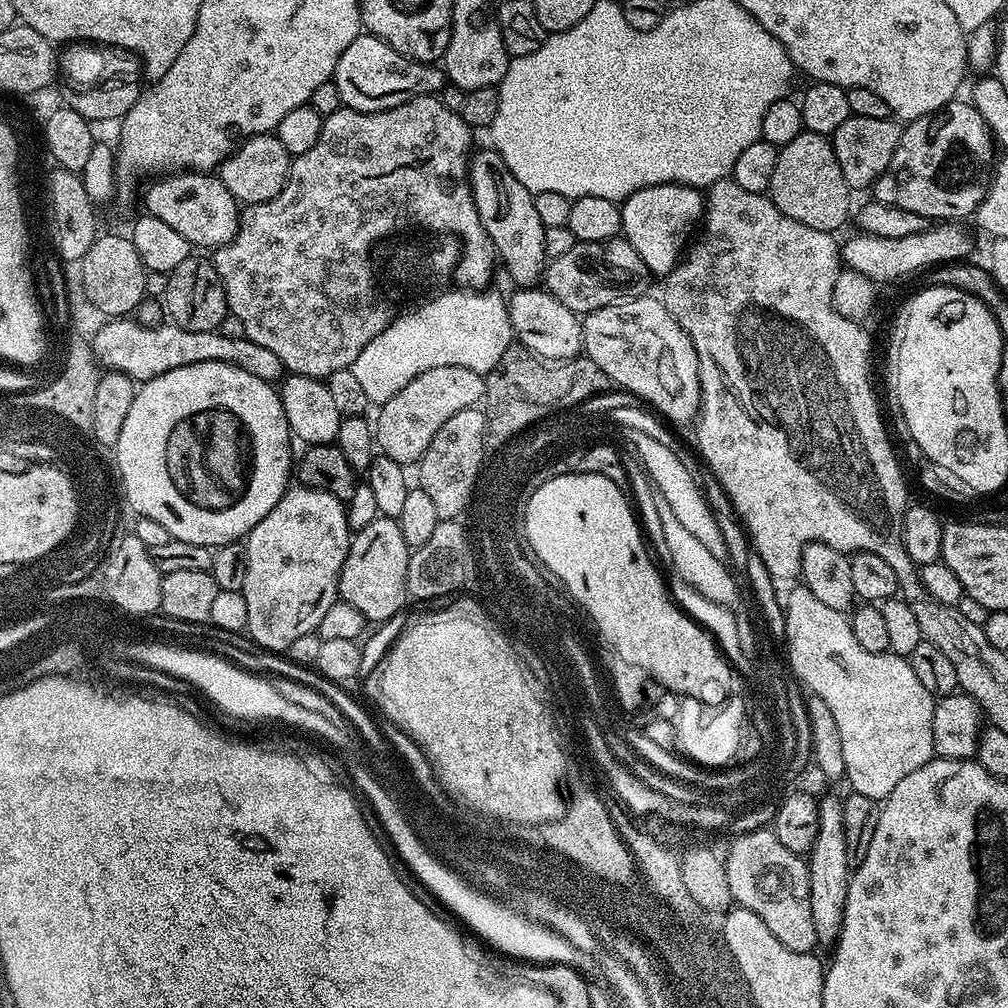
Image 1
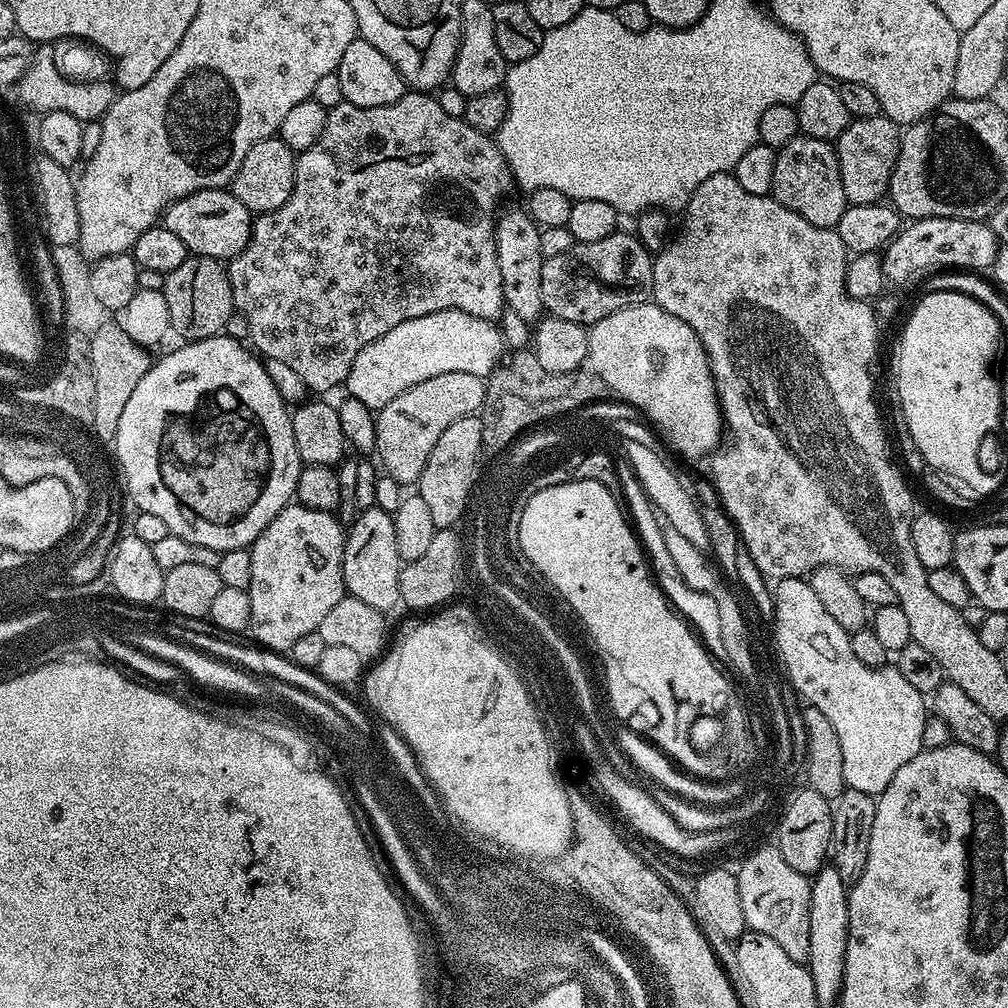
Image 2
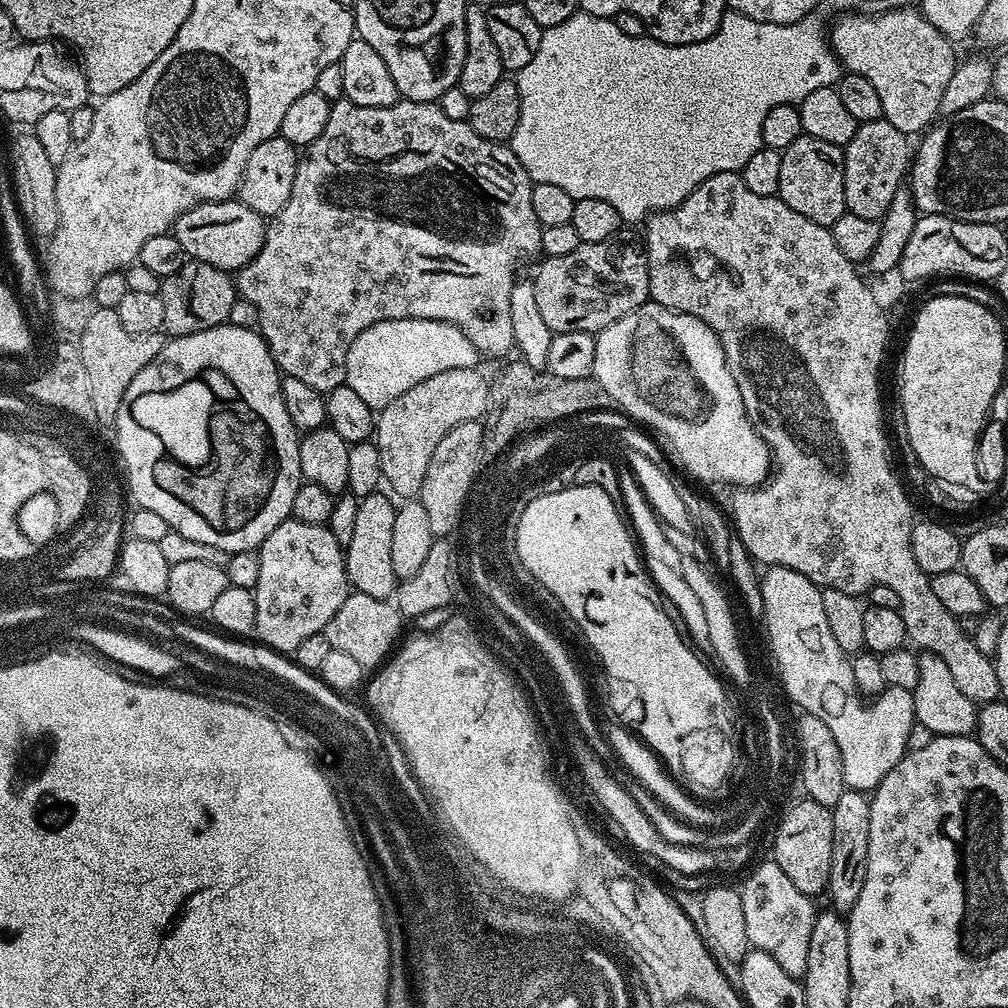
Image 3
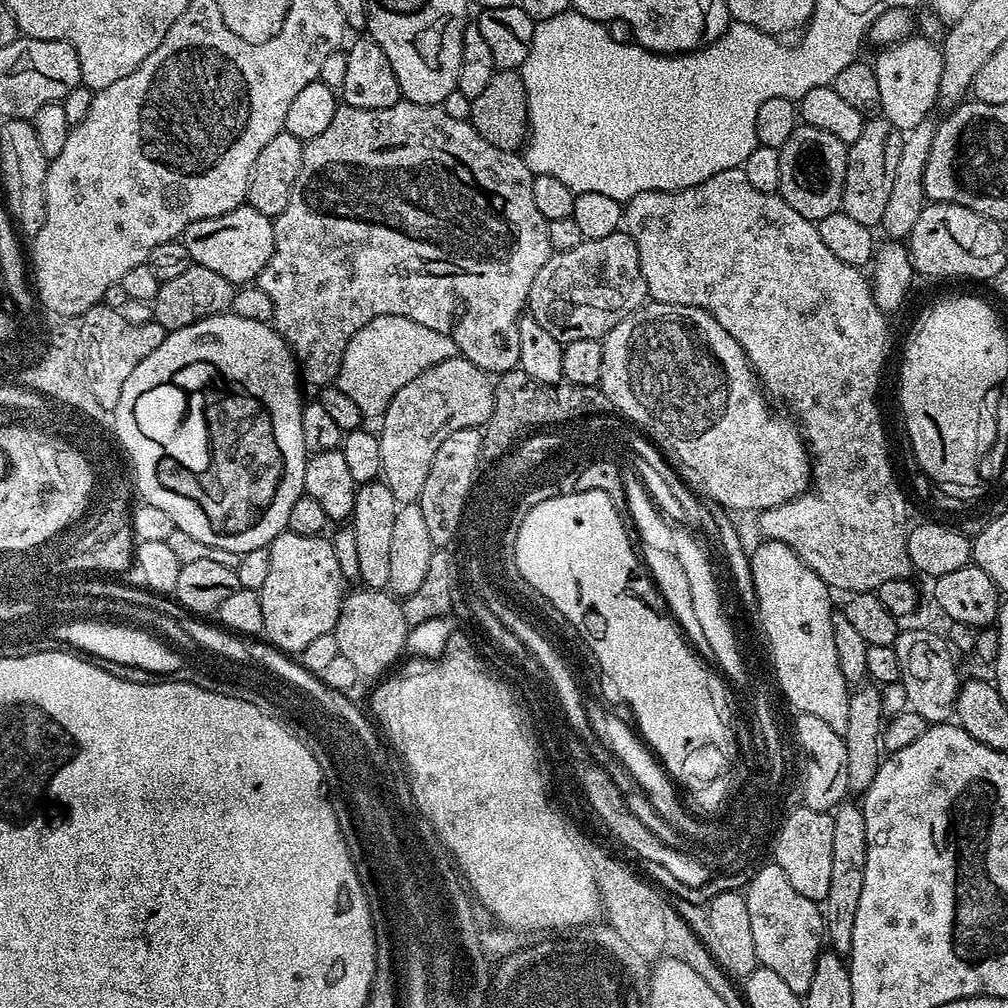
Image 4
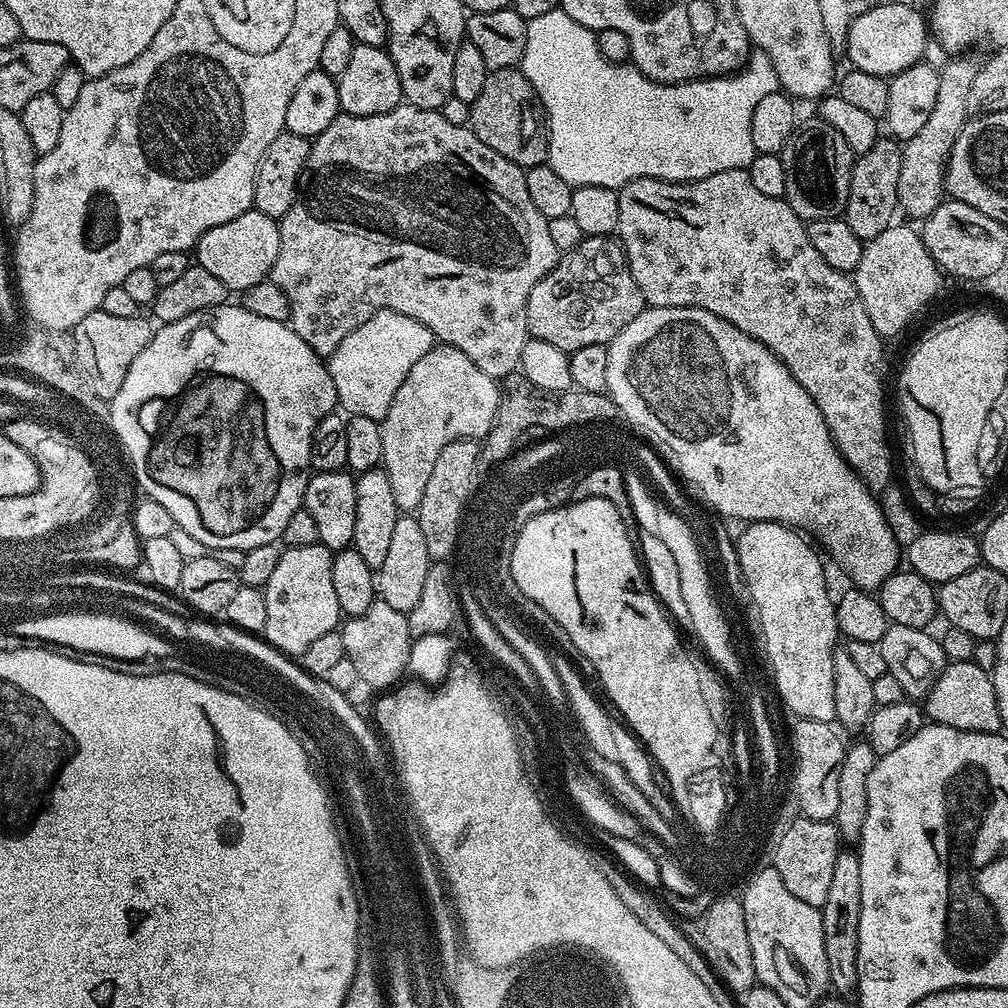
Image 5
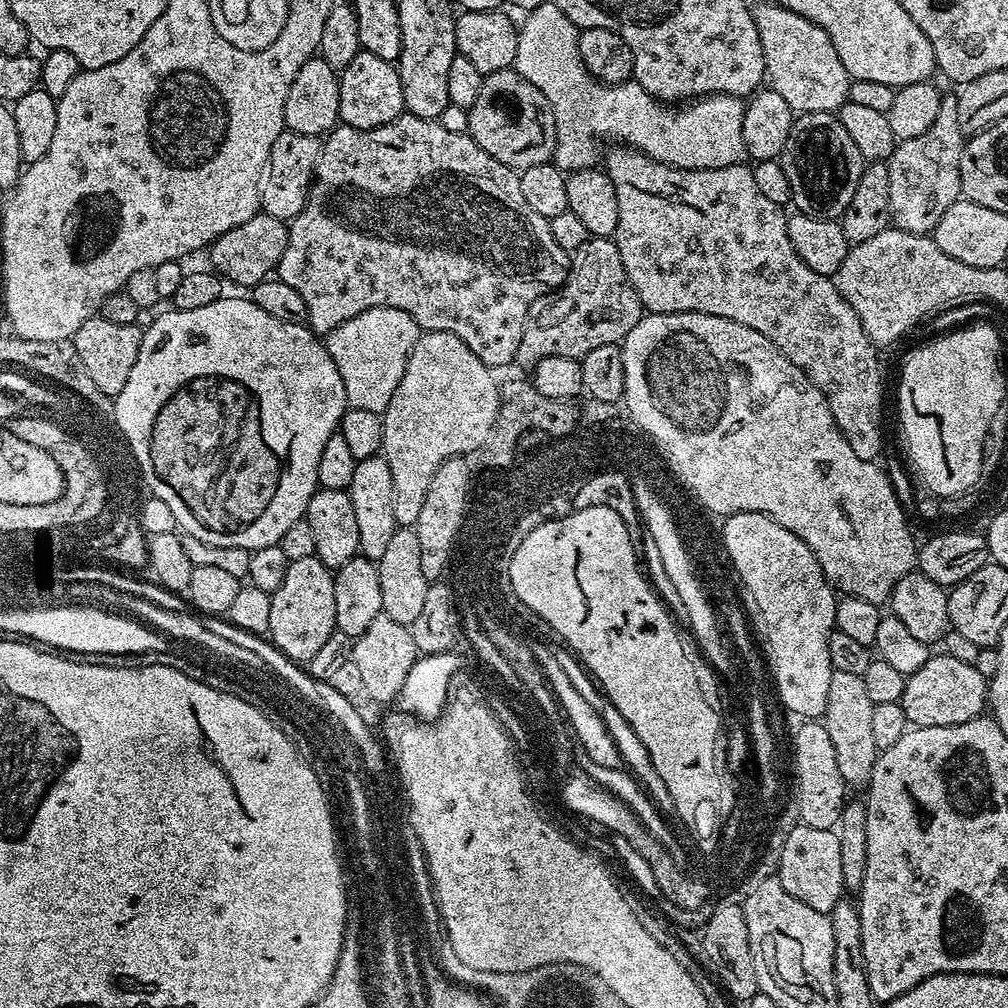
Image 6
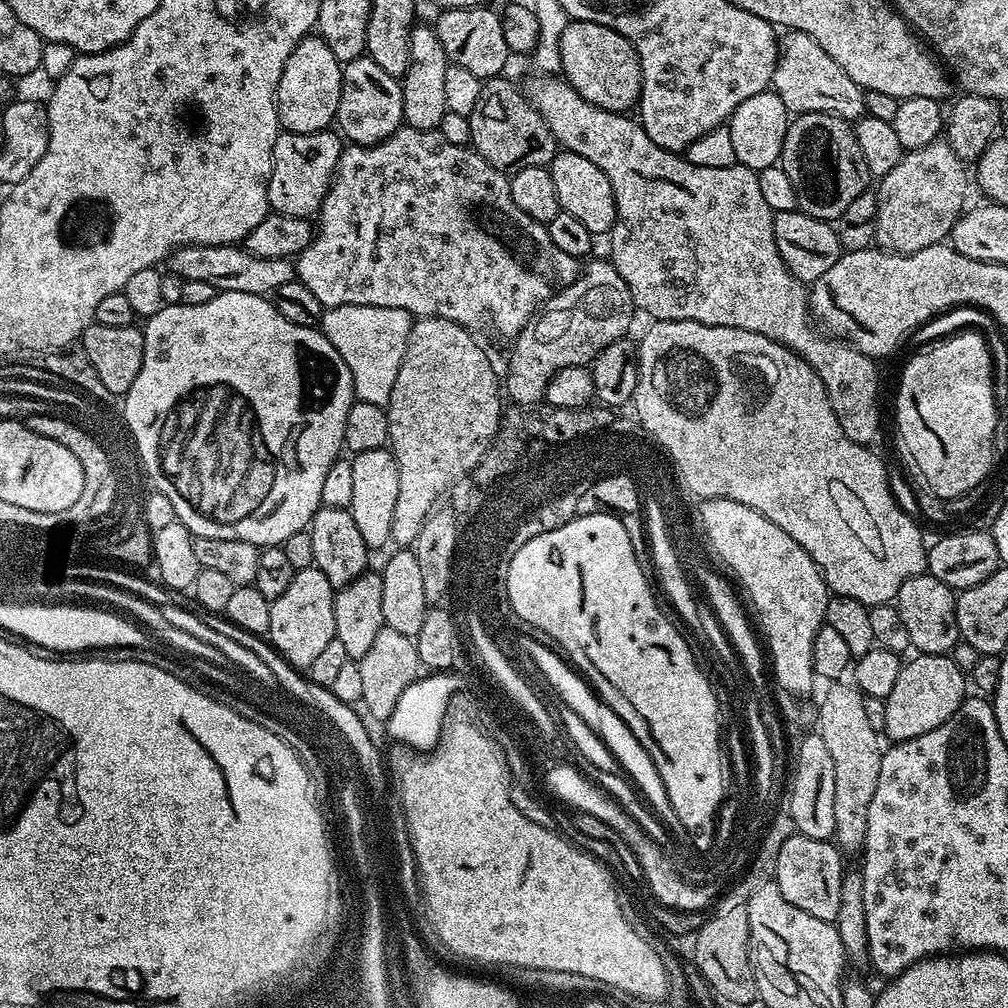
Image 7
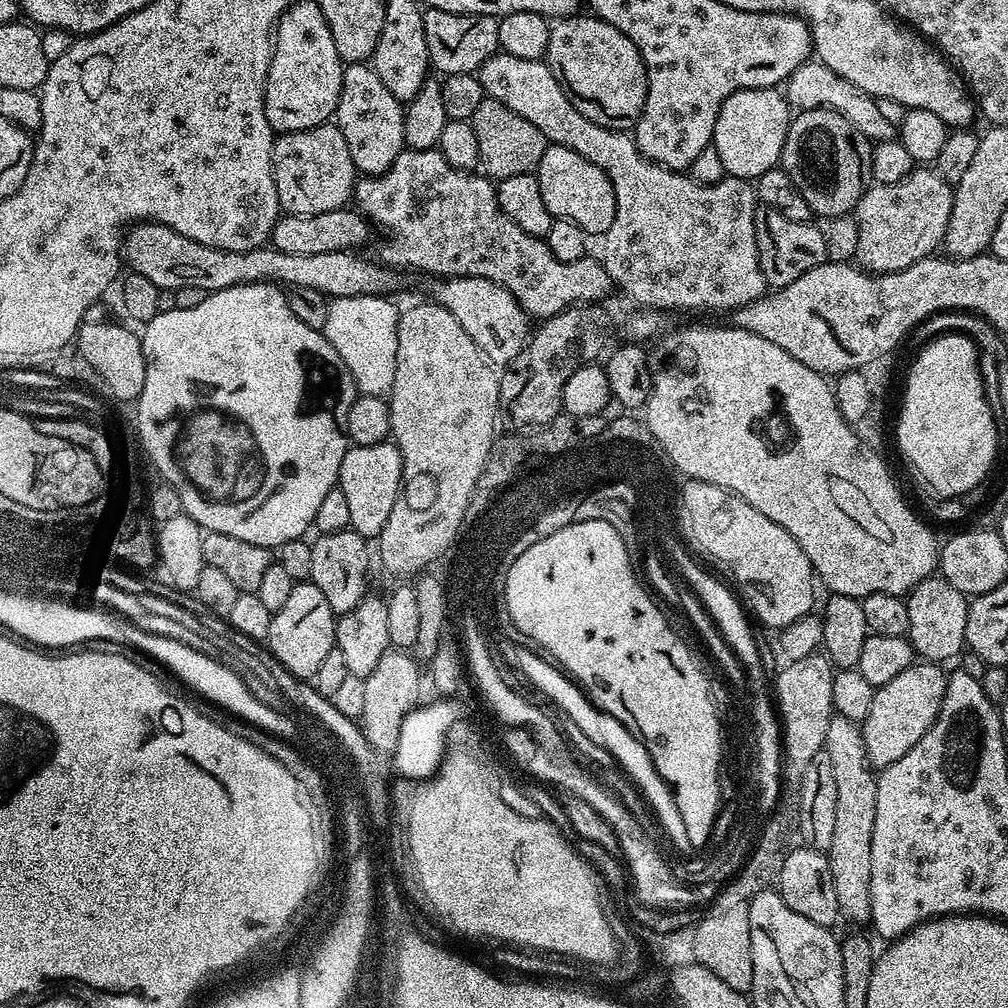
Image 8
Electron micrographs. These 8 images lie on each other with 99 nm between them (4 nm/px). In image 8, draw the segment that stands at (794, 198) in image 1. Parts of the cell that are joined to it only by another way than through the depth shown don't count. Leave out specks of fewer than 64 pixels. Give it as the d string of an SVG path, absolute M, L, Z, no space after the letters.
M815 108L805 112L797 111L791 117L786 134L784 149L780 155L780 164L784 173L798 186L798 194L806 198L810 210L817 216L831 218L834 216L847 216L856 207L856 203L862 198L862 194L870 186L872 180L872 149L873 141L867 140L857 128L842 114L838 114L829 108Z

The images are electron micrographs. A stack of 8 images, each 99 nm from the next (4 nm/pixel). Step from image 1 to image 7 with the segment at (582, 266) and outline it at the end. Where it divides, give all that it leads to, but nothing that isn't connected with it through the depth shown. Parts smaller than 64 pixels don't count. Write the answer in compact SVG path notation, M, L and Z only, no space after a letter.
M589 259L580 269L580 277L550 297L546 307L537 311L519 336L511 341L508 377L505 380L503 377L502 384L507 399L509 396L516 406L541 403L550 378L554 378L558 370L566 366L591 365L593 358L606 350L606 346L629 335L628 327L634 313L630 290L626 282L622 282L622 274L618 274L611 259L596 259Z

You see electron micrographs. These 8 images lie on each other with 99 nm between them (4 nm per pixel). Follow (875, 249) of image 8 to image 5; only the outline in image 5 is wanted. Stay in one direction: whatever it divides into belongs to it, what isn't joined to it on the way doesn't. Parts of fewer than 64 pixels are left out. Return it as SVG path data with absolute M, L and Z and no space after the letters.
M960 54L948 58L944 65L939 65L938 94L934 101L934 110L930 110L930 118L926 118L926 126L914 134L914 138L903 141L900 149L900 169L898 170L898 208L916 222L923 222L937 206L946 199L944 186L944 169L948 155L962 130L962 126L970 119L967 95L970 82L978 74L980 64L971 60L971 55Z

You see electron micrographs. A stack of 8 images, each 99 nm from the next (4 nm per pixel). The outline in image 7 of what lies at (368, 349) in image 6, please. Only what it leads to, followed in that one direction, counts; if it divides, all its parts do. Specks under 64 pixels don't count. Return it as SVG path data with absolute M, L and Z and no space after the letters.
M338 306L329 308L318 325L324 337L350 366L352 391L356 400L387 405L394 390L394 378L402 366L414 323L413 313L386 306Z

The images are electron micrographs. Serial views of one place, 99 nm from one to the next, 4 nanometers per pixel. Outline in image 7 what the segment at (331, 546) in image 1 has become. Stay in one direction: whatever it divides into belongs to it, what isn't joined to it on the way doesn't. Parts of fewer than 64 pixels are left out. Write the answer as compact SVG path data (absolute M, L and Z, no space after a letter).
M316 567L302 568L294 574L294 582L282 598L270 603L270 626L267 639L297 670L307 670L320 651L336 639L334 630L334 589L332 583Z

